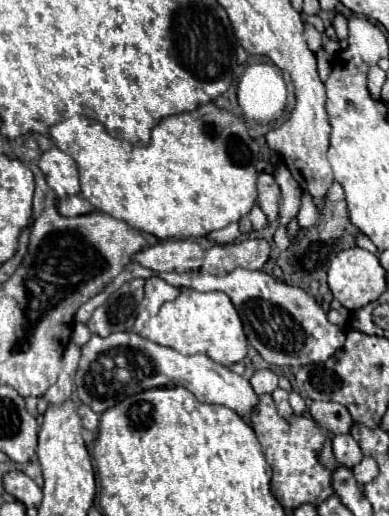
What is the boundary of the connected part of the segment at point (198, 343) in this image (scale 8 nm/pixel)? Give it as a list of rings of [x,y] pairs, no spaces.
[[[181,288],[181,294],[165,302],[157,316],[147,322],[151,342],[169,346],[181,354],[207,354],[221,366],[231,366],[247,356],[247,338],[241,318],[231,300],[223,292],[197,292],[193,288]]]

